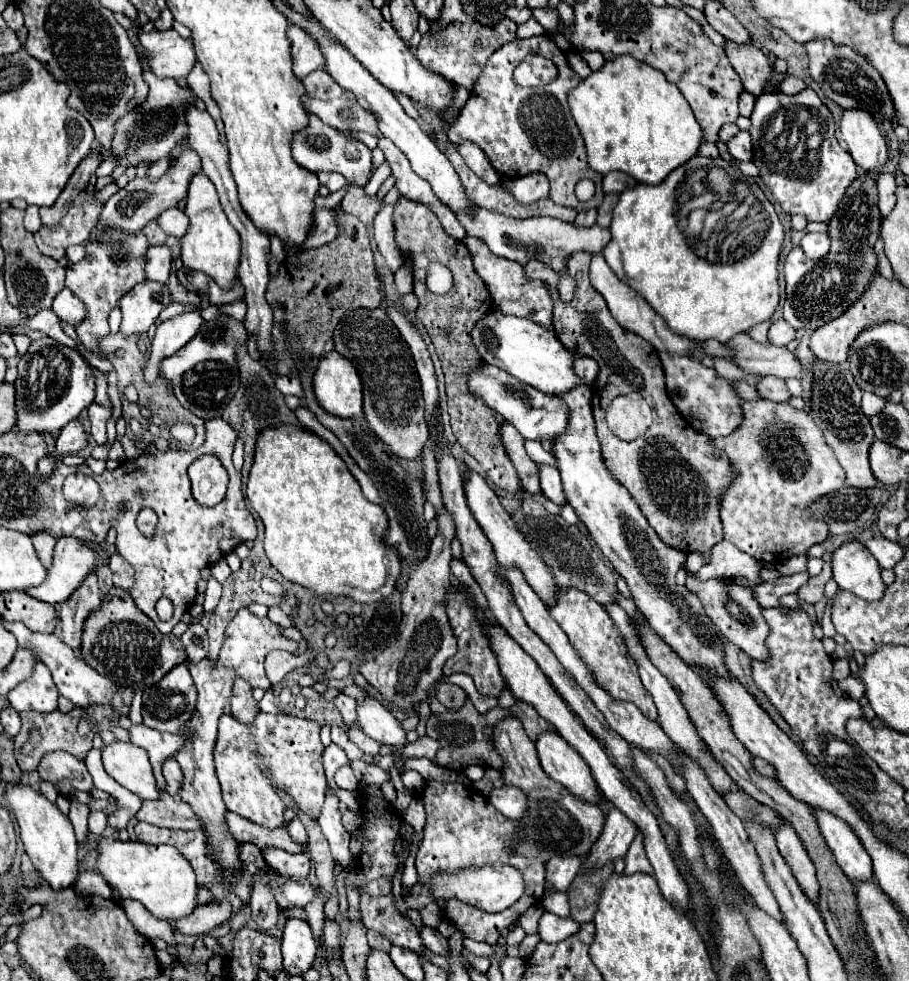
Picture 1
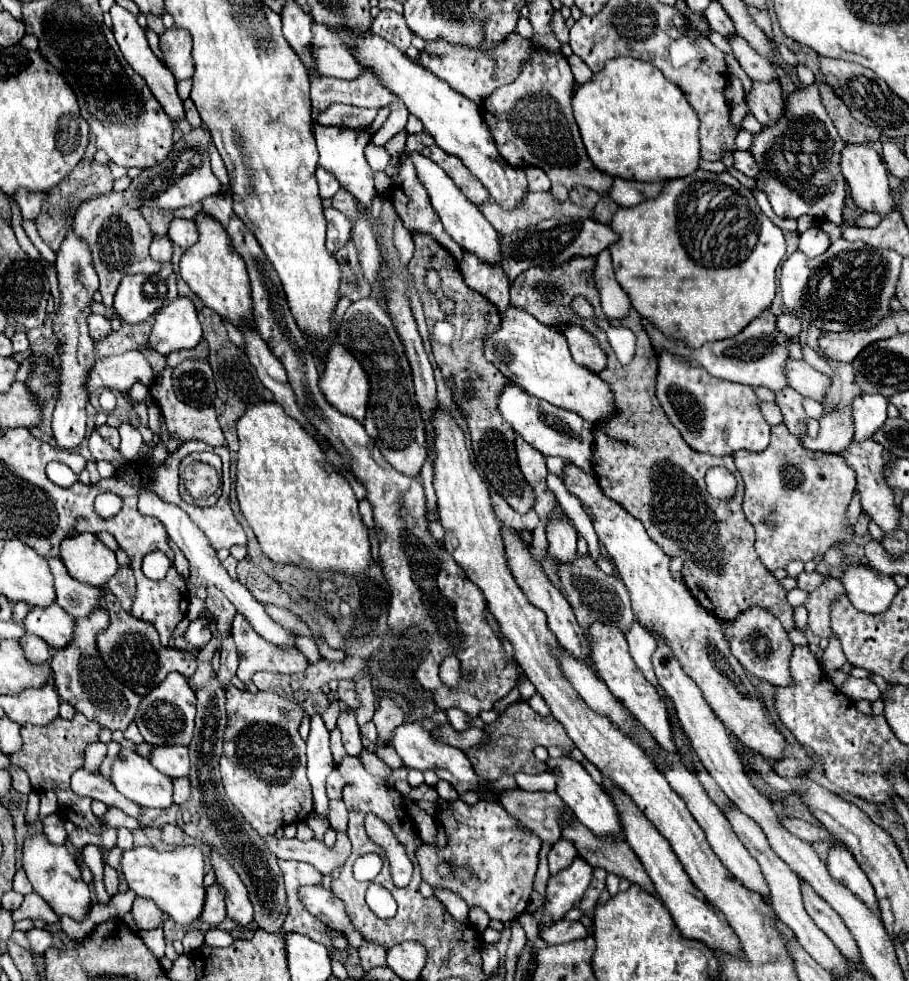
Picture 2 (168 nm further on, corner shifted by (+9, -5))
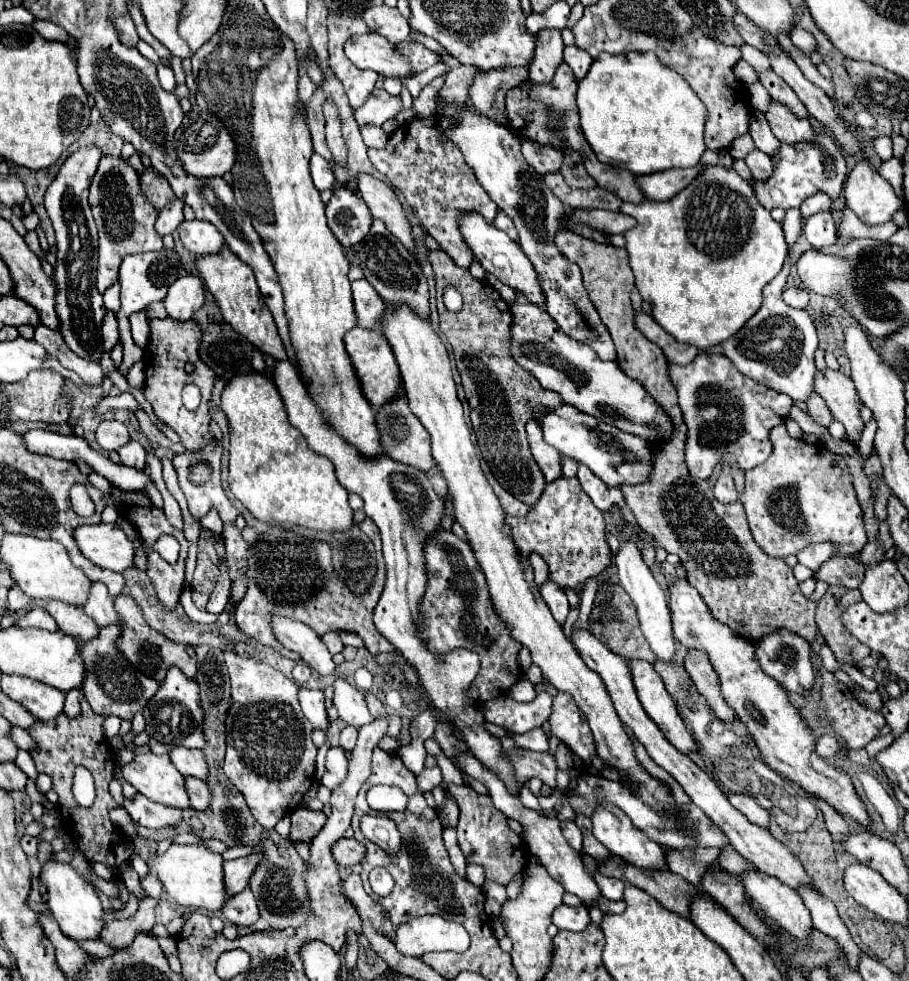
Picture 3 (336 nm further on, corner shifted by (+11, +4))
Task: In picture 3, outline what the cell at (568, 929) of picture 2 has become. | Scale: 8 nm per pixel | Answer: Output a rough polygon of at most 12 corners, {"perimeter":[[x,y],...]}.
{"perimeter":[[561,905],[553,913],[553,925],[567,931],[583,931],[589,925],[585,905]]}

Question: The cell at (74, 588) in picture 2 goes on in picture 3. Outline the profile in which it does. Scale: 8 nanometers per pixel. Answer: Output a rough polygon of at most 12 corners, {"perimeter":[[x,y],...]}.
{"perimeter":[[91,583],[81,607],[99,627],[119,625],[113,597]]}

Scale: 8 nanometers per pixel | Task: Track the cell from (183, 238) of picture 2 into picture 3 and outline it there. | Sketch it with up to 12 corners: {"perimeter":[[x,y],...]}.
{"perimeter":[[199,219],[183,221],[177,231],[195,255],[217,253],[221,233]]}

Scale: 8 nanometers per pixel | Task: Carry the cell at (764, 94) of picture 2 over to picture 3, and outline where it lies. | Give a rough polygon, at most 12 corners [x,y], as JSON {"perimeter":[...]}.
{"perimeter":[[771,101],[765,117],[773,135],[787,143],[815,139],[809,119]]}

